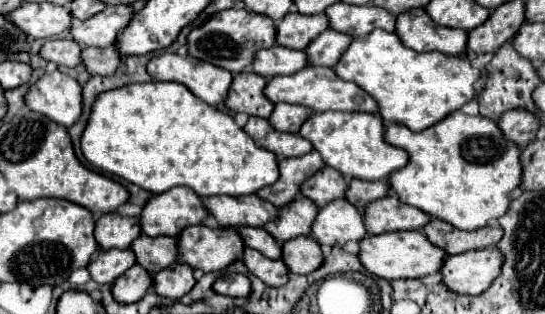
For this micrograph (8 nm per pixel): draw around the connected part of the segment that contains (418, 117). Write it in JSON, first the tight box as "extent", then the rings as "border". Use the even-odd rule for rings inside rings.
{"extent":[335,29,483,131],"border":[[[375,29],[367,37],[355,39],[335,65],[335,73],[373,95],[381,107],[379,115],[383,121],[403,123],[411,131],[423,131],[475,99],[473,85],[483,75],[481,69],[471,65],[467,55],[445,55],[441,51],[417,53],[403,47],[395,33],[383,29]]]}

